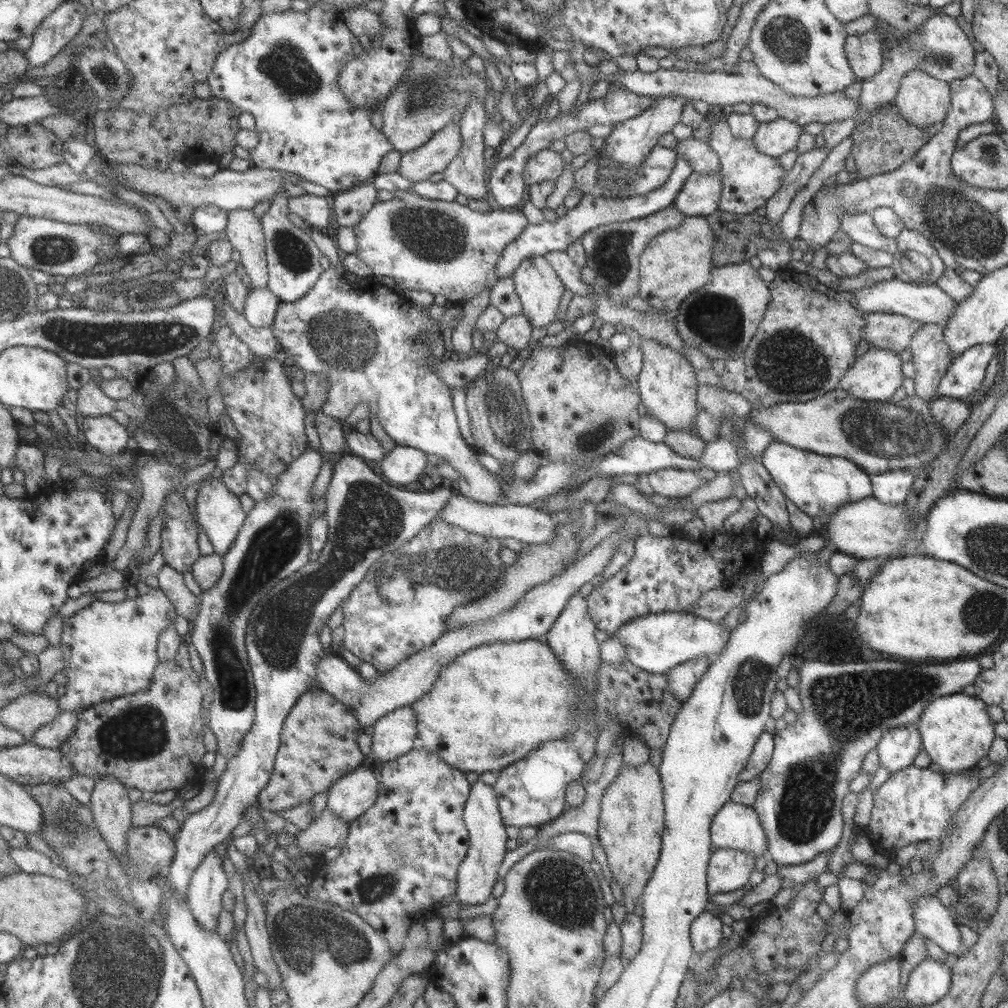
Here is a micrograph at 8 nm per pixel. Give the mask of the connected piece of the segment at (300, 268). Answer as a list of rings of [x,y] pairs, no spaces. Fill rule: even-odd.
[[[275,194],[269,204],[269,210],[261,216],[259,224],[263,230],[264,252],[268,280],[266,287],[281,303],[297,301],[319,279],[322,269],[319,258],[322,256],[311,238],[305,232],[296,228],[287,218],[288,206],[286,194]]]

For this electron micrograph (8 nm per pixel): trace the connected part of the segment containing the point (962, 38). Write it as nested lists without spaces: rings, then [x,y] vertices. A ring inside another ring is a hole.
[[[942,12],[930,14],[919,26],[908,35],[900,37],[881,20],[875,20],[878,38],[883,42],[883,55],[879,70],[872,77],[862,79],[861,92],[858,96],[860,113],[868,113],[891,102],[896,95],[900,78],[910,70],[922,70],[925,74],[940,81],[952,81],[967,76],[974,65],[974,54],[971,41],[959,28],[954,18]]]

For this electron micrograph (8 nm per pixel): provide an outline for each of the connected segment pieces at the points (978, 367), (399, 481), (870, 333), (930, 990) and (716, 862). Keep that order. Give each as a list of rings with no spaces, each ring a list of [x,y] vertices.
[[[983,343],[973,345],[957,358],[953,358],[940,378],[937,396],[966,401],[967,397],[979,388],[985,376],[987,362],[996,352],[995,344]]]
[[[396,445],[380,460],[381,474],[387,483],[403,486],[420,480],[427,464],[427,455],[412,446]]]
[[[865,313],[865,326],[861,329],[861,340],[875,349],[899,353],[910,345],[912,335],[922,326],[900,314]]]
[[[927,956],[908,976],[907,982],[900,991],[900,998],[913,1006],[929,1006],[937,1002],[950,987],[951,963],[933,961]]]
[[[716,849],[710,854],[706,868],[708,894],[743,888],[754,868],[753,855],[737,849]]]

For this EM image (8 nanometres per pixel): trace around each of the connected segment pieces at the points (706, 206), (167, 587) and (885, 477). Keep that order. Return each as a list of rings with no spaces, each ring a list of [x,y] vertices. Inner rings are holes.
[[[691,171],[679,192],[673,208],[683,216],[713,215],[718,209],[719,196],[722,190],[720,173],[709,175]]]
[[[164,564],[157,577],[157,588],[165,596],[176,610],[176,614],[193,620],[199,606],[198,597],[188,591],[183,584],[182,573],[174,571],[170,566]]]
[[[891,470],[870,476],[872,496],[883,505],[901,505],[913,484],[912,470]]]

